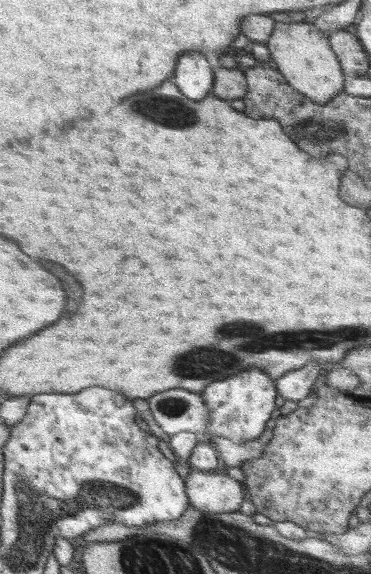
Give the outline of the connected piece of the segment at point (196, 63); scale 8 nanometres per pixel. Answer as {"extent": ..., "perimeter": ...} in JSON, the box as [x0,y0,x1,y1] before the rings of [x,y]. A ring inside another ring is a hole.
{"extent":[174,51,214,101],"perimeter":[[[186,51],[180,55],[174,83],[188,99],[200,101],[209,94],[214,83],[213,71],[204,53]]]}

